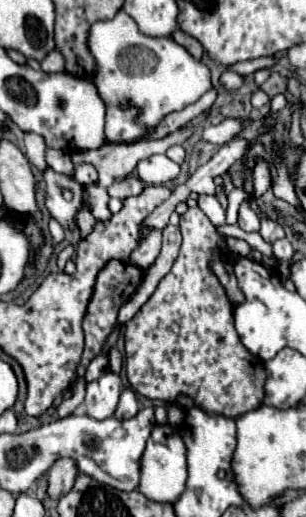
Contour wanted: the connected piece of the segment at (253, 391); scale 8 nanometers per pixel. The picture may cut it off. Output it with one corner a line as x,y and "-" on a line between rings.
187,209
179,221
183,233
183,245
179,249
179,257
173,263
171,271
159,281
155,293
149,301
137,311
137,315
127,321
124,327
126,373
131,387
145,395
147,399
159,401
175,401
179,393
191,395
199,407
209,413
239,417
261,405
263,385
265,385
265,367
263,361
253,357
233,327
233,305
229,303
221,283
207,267
213,247
219,241
215,225
207,219
207,215
199,209

